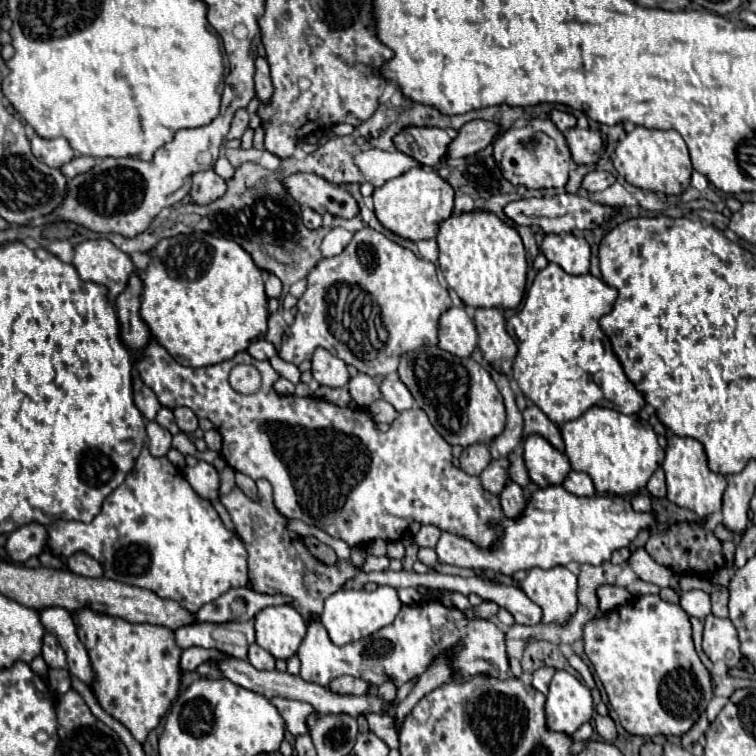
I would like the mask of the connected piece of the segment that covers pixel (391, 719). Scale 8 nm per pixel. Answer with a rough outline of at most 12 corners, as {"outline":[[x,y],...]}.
{"outline":[[365,714],[371,732],[397,748],[397,724],[389,714]]}

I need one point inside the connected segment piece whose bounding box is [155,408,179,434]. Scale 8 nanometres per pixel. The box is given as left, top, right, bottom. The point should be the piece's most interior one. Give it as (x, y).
(164, 418)

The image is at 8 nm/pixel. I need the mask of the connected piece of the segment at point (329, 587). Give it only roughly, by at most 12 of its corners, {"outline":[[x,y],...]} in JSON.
{"outline":[[257,480],[219,496],[247,552],[253,590],[293,596],[305,620],[357,570],[325,566],[287,530]]}

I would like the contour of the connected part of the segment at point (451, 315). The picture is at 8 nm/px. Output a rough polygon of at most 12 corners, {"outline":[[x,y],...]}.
{"outline":[[463,308],[439,320],[439,348],[471,356],[477,330]]}

